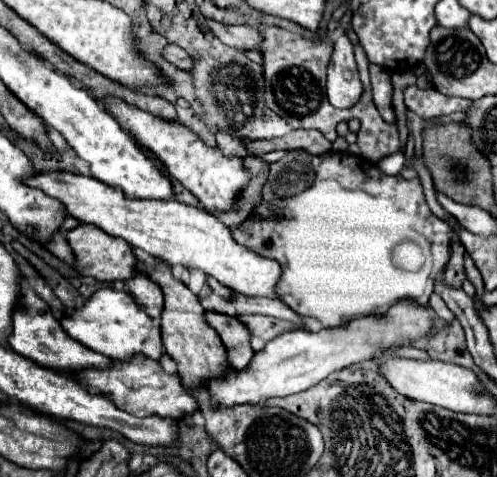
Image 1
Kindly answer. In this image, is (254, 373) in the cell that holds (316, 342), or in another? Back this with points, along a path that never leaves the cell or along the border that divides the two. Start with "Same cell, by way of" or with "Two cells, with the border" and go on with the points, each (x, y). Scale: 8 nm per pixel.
Same cell, by way of (268, 363)

